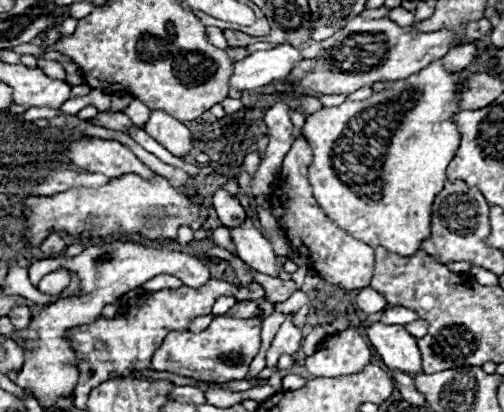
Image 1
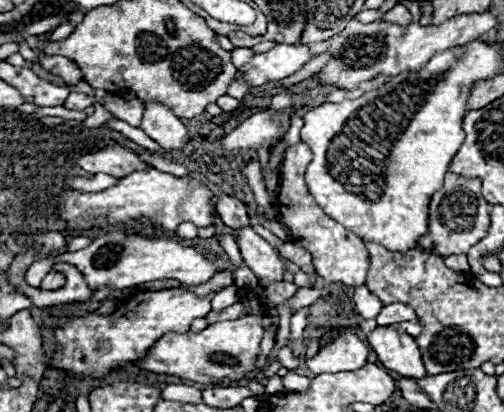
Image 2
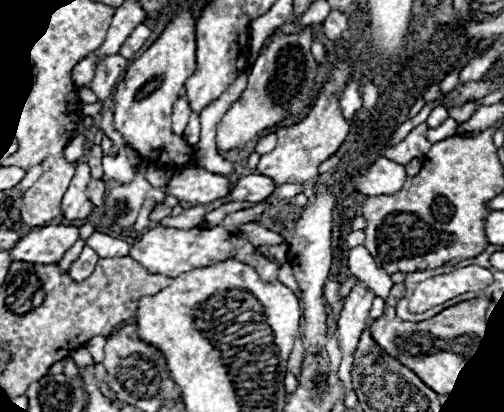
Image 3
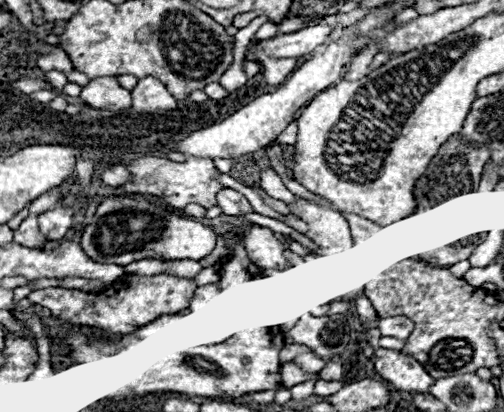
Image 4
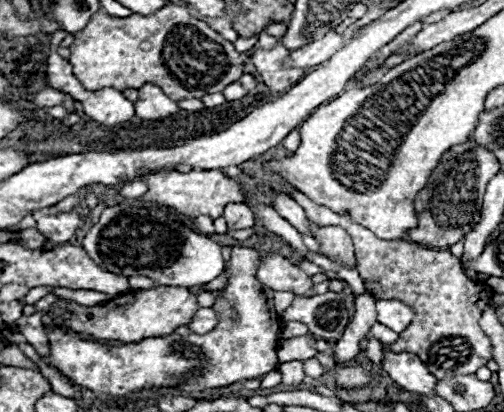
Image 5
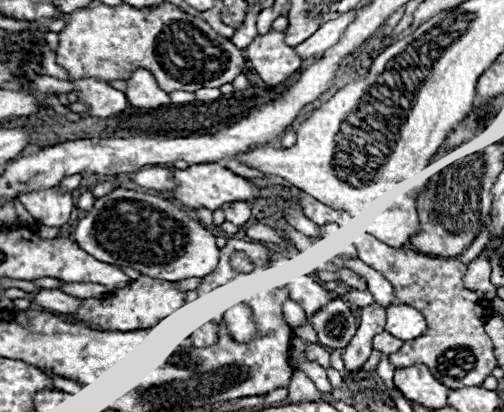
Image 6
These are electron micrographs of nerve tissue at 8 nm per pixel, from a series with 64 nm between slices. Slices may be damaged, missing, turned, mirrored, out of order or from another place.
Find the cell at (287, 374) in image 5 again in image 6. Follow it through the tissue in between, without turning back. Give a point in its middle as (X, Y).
(302, 390)

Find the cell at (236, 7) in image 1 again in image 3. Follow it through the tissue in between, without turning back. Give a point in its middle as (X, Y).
(436, 289)

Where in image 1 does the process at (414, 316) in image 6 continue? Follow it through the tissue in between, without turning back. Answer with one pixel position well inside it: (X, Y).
(395, 315)

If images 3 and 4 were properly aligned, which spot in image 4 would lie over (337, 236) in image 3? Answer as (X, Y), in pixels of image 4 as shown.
(227, 110)

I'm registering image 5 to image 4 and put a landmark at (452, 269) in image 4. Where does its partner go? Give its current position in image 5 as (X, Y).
(447, 255)

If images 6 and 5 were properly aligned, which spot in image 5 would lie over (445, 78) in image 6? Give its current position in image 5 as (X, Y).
(457, 93)

